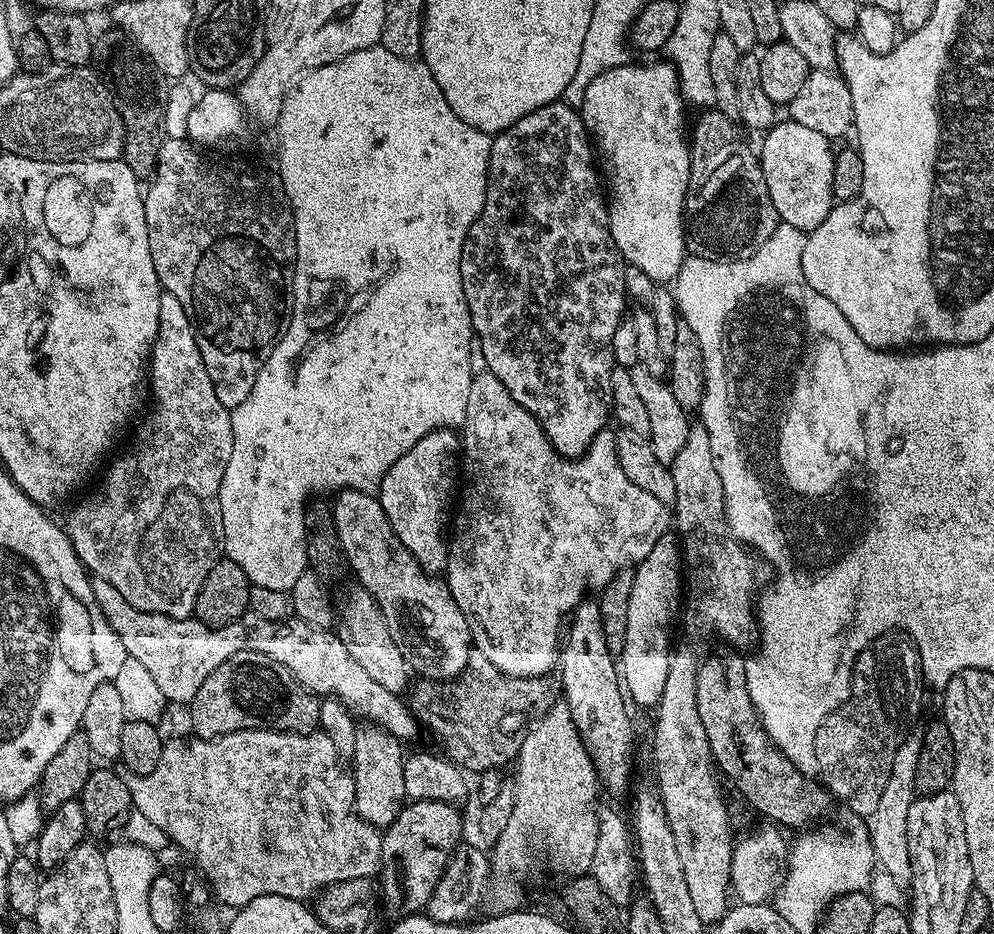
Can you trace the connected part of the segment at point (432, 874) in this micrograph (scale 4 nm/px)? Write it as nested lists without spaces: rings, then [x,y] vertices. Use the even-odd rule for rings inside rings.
[[[413,800],[405,803],[380,837],[380,870],[378,892],[382,904],[388,907],[392,918],[403,918],[425,911],[452,859],[460,837],[460,816],[456,804]]]

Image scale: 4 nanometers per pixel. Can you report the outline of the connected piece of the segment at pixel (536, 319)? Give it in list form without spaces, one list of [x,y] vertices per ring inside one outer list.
[[[557,102],[547,104],[526,118],[518,118],[514,126],[499,133],[492,141],[490,150],[490,166],[488,167],[488,185],[486,186],[486,202],[480,211],[480,217],[473,222],[468,231],[466,242],[462,246],[460,273],[462,274],[462,290],[470,310],[472,330],[478,341],[478,352],[484,355],[483,367],[510,390],[514,402],[518,402],[540,424],[546,439],[552,443],[554,450],[560,456],[575,458],[584,455],[599,432],[605,431],[607,420],[610,420],[612,410],[612,369],[614,367],[612,354],[612,339],[615,328],[625,319],[624,304],[624,270],[626,261],[617,250],[612,235],[608,229],[608,206],[605,193],[602,191],[602,180],[596,177],[592,169],[593,149],[590,147],[588,129],[579,111],[571,103]]]

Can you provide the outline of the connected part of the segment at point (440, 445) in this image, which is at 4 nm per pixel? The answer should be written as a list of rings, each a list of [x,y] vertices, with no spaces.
[[[439,428],[426,438],[414,442],[388,473],[382,478],[378,499],[394,534],[410,550],[410,554],[424,571],[440,574],[448,566],[448,544],[444,515],[448,512],[452,483],[458,480],[458,457],[462,452],[462,440],[451,428]]]

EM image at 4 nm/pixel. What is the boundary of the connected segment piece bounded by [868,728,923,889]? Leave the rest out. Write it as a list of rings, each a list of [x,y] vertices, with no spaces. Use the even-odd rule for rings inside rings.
[[[921,729],[908,733],[901,739],[898,750],[895,751],[890,779],[886,782],[886,790],[882,792],[881,801],[875,814],[870,818],[868,829],[871,838],[872,853],[875,861],[884,868],[893,884],[907,889],[912,881],[912,863],[909,854],[909,839],[906,838],[906,819],[909,807],[916,797],[913,786],[914,775],[921,754],[923,731]]]

